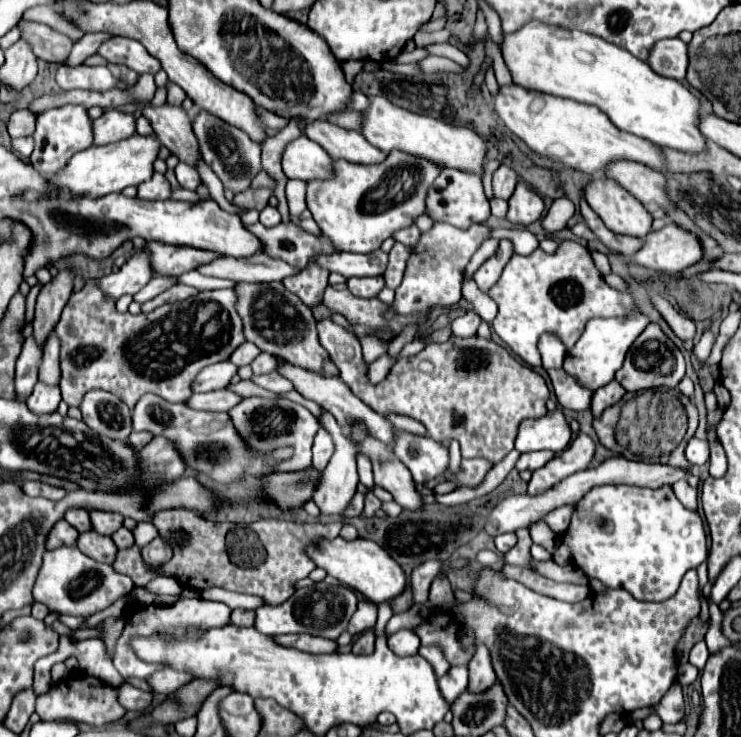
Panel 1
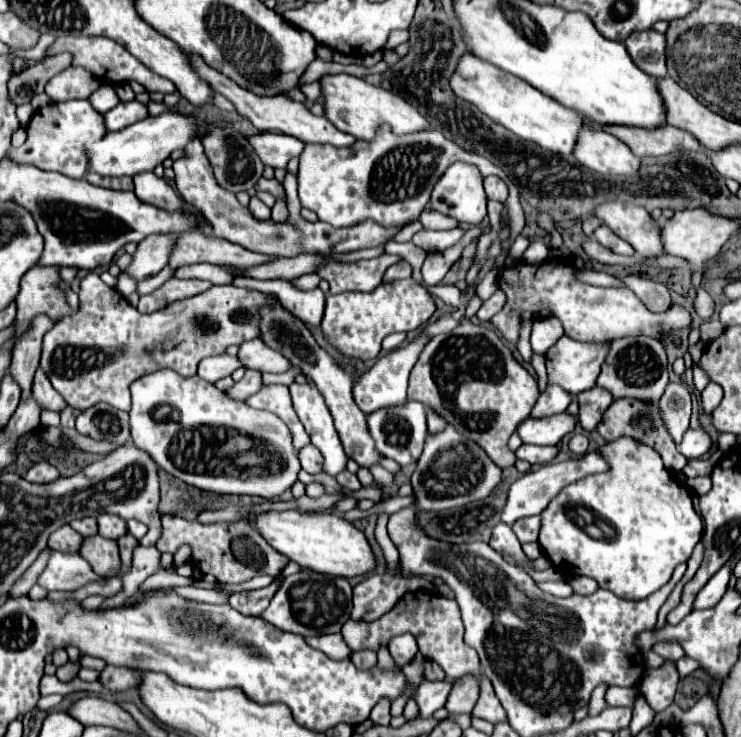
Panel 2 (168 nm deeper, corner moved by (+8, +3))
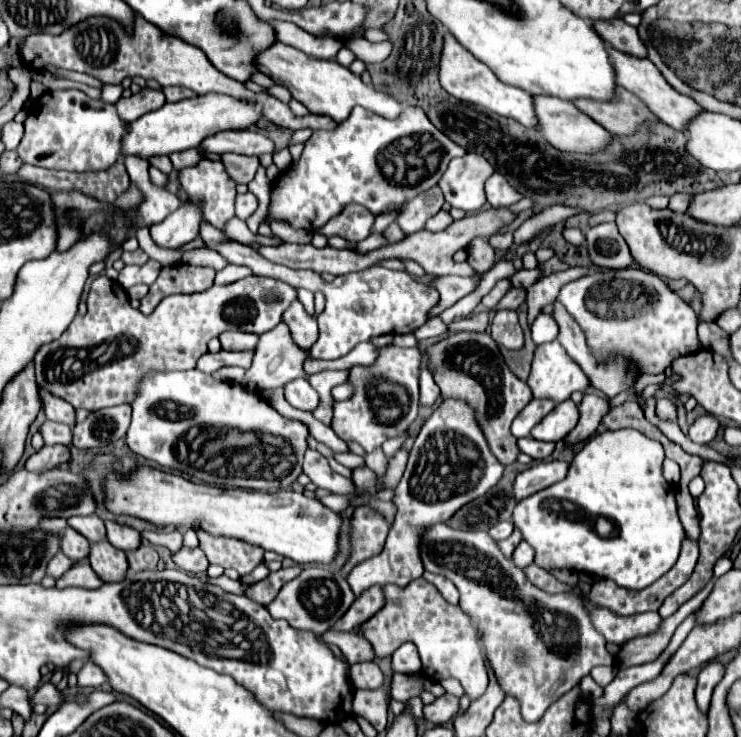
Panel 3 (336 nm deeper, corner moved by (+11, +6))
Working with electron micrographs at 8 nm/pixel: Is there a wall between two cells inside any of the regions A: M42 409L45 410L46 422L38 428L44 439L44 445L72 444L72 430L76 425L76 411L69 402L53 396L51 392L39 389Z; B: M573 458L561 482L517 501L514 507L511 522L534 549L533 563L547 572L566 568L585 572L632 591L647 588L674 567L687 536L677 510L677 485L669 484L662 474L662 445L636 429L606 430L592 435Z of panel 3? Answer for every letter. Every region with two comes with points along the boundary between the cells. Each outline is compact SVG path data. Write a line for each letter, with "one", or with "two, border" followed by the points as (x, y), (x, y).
A: two, border (47, 420), (65, 423), (72, 427)
B: one

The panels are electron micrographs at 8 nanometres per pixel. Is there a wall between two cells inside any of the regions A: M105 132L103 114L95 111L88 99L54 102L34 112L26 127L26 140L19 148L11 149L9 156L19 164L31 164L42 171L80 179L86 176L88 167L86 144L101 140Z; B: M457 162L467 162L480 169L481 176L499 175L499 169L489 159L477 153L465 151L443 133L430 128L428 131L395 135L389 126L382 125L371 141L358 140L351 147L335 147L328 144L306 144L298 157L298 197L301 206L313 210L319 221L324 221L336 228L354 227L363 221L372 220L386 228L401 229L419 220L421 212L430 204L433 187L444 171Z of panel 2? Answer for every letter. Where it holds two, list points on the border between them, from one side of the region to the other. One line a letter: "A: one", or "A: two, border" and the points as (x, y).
A: one
B: one

